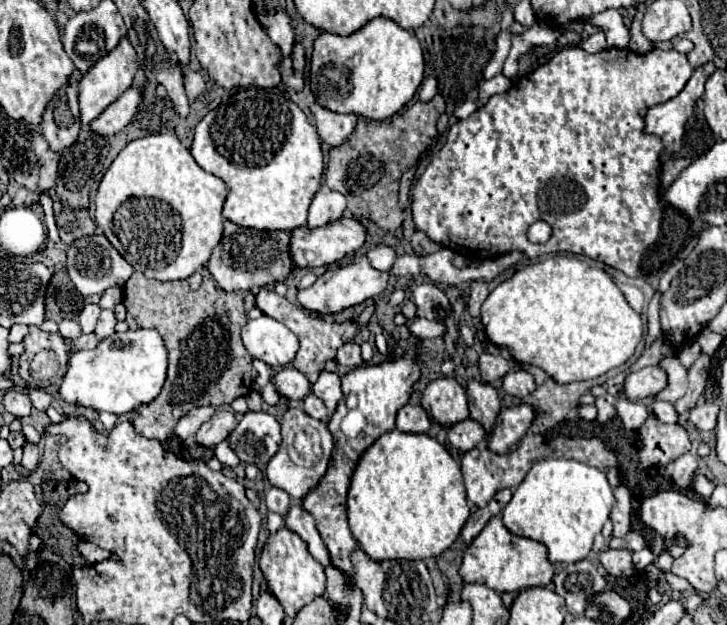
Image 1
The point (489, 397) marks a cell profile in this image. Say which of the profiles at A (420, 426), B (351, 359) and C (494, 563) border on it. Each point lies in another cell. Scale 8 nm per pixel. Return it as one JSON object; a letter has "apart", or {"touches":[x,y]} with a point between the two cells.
{"A":"apart","B":"apart","C":"apart"}

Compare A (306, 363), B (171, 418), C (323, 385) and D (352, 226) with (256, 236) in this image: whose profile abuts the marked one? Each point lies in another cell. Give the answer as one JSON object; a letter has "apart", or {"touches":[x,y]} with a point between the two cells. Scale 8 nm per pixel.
{"A":{"touches":[263,286]},"B":{"touches":[221,286]},"C":"apart","D":{"touches":[289,252]}}

